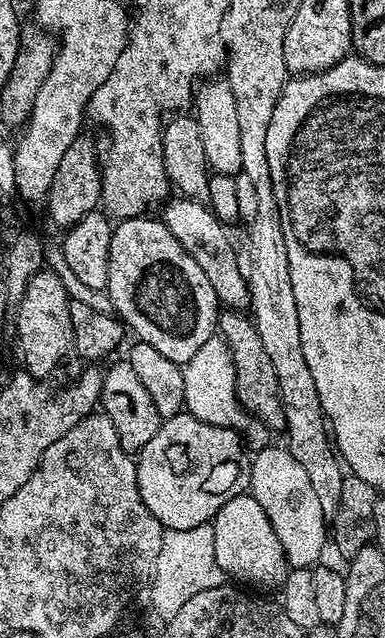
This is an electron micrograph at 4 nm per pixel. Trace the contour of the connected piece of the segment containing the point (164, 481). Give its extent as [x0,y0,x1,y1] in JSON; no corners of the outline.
[136,410,251,531]

